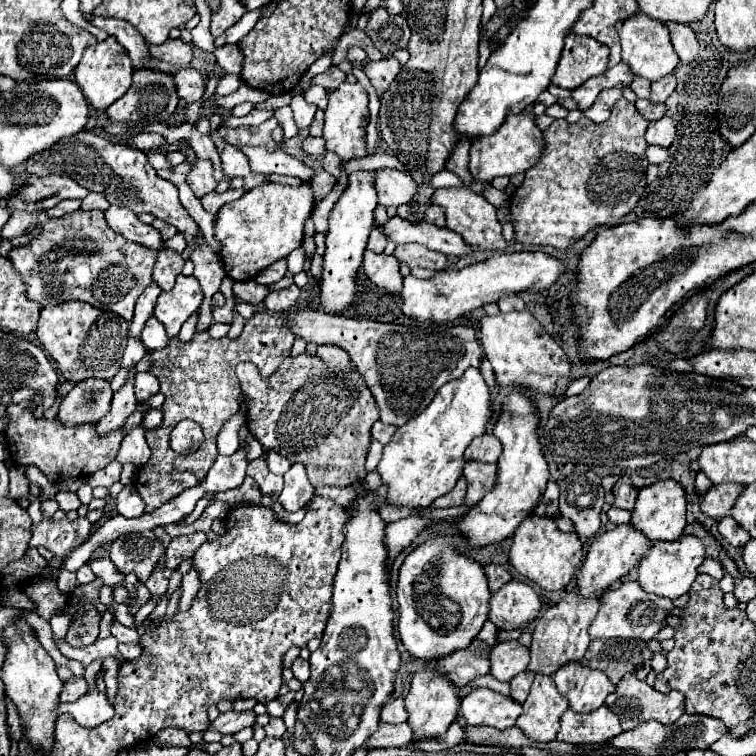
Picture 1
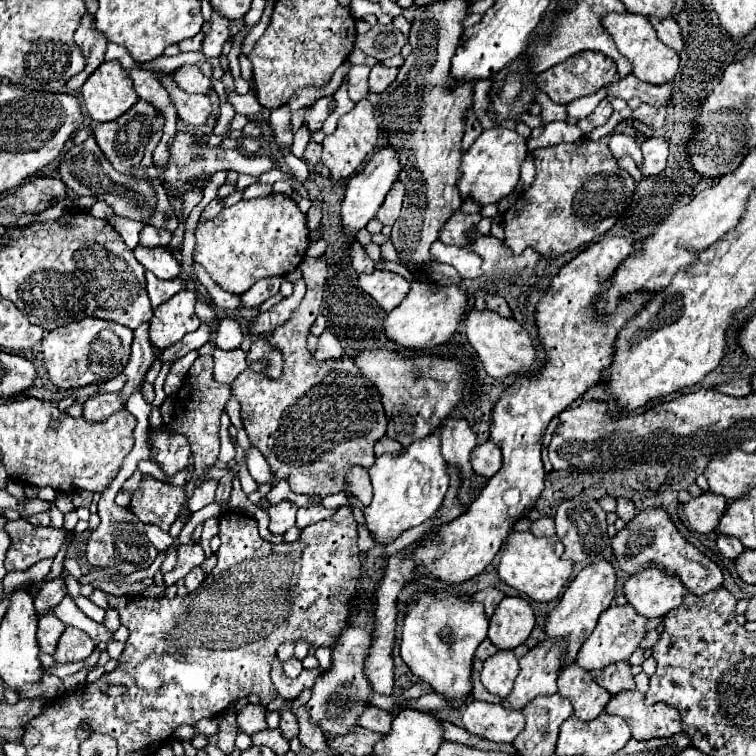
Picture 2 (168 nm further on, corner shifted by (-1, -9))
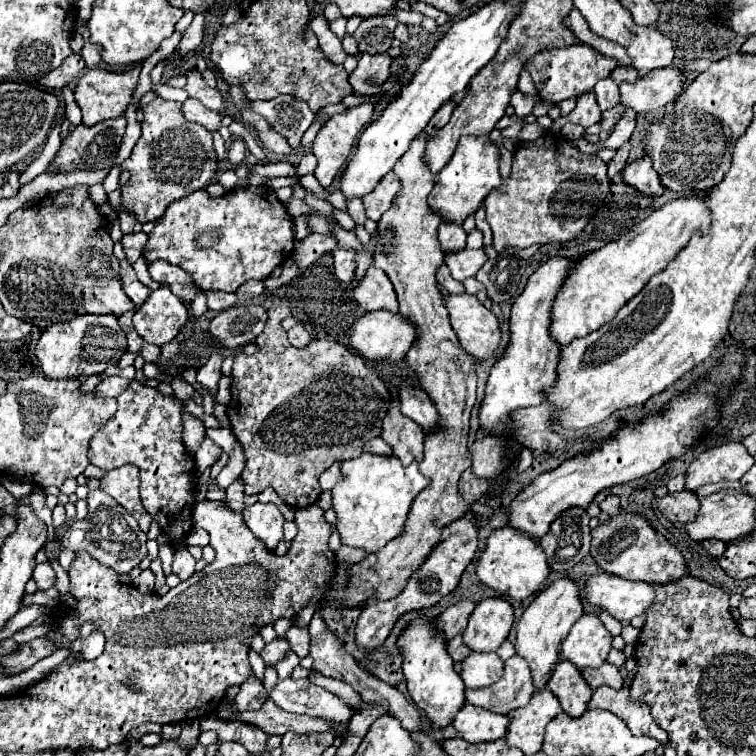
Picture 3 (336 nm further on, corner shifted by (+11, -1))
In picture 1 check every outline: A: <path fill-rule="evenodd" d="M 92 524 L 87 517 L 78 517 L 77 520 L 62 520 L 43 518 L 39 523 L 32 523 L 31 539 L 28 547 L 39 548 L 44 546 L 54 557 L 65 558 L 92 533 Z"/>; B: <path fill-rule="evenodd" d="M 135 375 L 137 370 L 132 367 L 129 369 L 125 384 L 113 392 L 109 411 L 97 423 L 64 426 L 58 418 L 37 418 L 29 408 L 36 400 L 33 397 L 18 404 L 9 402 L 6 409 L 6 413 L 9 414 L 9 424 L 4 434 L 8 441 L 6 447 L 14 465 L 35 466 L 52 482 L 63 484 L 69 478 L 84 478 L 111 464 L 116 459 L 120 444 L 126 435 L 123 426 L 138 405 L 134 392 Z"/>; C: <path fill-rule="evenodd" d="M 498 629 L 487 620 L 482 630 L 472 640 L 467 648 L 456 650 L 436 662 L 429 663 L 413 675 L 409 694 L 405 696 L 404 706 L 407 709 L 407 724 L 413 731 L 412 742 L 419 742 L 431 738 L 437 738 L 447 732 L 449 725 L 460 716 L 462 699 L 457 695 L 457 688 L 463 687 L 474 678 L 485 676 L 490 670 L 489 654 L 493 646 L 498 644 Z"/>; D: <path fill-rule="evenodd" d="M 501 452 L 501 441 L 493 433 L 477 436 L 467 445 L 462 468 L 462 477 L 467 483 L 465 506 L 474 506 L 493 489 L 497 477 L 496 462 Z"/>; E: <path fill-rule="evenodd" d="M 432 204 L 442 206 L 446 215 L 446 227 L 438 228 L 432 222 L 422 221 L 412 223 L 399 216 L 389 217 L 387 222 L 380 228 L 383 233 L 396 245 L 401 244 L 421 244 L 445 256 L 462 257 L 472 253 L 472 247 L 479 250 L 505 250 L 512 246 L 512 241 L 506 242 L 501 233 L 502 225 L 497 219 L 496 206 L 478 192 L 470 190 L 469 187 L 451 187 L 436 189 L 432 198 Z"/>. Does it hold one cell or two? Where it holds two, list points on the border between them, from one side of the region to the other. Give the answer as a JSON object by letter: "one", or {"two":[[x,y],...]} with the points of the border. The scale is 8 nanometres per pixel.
{"A":"one","B":{"two":[[96,423],[95,428],[99,434],[122,427]]},"C":{"two":[[433,663],[433,666],[440,673],[458,686]]},"D":{"two":[[465,460],[472,458],[495,463]]},"E":{"two":[[445,227],[458,233],[471,247]]}}

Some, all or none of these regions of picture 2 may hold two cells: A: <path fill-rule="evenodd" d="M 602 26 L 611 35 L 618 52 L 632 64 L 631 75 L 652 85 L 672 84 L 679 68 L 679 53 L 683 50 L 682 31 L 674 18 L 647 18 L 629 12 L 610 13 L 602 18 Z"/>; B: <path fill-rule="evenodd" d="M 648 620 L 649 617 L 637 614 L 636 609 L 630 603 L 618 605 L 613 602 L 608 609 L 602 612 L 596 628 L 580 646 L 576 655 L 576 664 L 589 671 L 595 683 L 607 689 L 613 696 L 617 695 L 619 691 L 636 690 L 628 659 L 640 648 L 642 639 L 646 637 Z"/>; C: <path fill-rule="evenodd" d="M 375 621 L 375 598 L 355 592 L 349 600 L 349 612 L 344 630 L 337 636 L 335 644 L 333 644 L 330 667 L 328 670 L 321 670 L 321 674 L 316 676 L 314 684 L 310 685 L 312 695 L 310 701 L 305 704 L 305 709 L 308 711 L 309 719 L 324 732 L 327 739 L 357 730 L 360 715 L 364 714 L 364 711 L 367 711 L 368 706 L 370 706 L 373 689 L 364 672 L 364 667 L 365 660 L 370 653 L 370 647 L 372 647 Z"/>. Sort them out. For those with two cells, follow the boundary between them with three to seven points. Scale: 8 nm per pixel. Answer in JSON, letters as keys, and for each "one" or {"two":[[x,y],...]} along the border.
{"A":{"two":[[649,18],[648,20],[657,36],[678,53]]},"B":{"two":[[627,661],[618,660],[589,671]]},"C":"one"}

